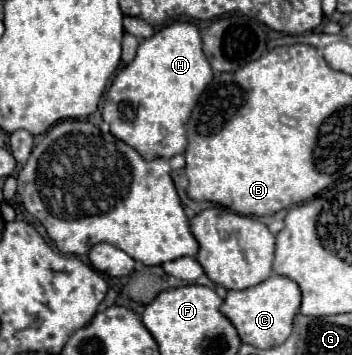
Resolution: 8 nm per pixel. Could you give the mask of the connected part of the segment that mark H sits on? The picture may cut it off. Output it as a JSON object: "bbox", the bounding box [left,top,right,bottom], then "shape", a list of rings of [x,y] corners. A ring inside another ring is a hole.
{"bbox":[102,20,212,160],"shape":[[[176,20],[158,30],[152,38],[142,40],[132,64],[124,66],[104,98],[102,116],[118,114],[110,122],[110,132],[136,148],[144,160],[172,158],[186,150],[184,122],[212,80],[212,68],[202,50],[199,28],[190,21]]]}

